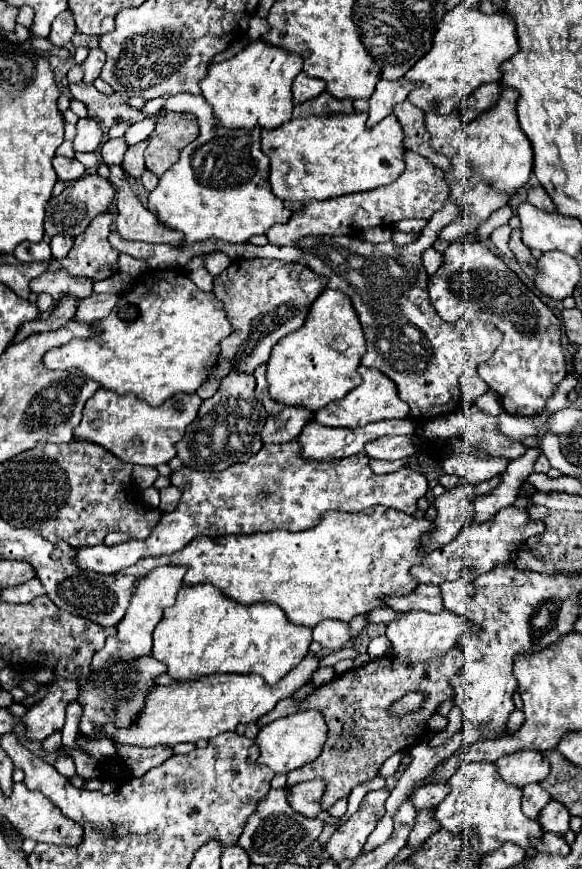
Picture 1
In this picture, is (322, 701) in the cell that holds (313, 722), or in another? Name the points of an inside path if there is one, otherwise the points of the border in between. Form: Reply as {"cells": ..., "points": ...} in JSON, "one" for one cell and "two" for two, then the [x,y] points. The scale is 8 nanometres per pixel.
{"cells":"two","points":[[260,728],[281,717],[288,717],[294,712],[317,710],[323,714],[323,719],[328,727],[328,733],[321,754],[308,765],[286,774]]}

